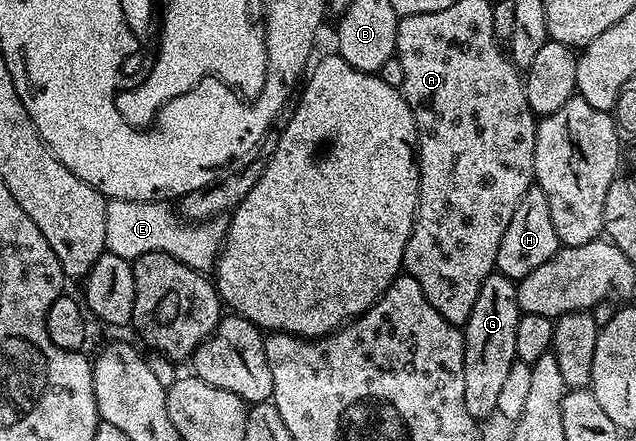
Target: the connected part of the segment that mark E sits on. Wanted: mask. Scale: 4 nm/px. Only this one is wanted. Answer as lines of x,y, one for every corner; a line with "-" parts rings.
110,199
106,202
106,251
129,261
142,257
142,253
166,253
190,269
208,273
216,266
220,248
224,245
224,234
228,232
223,218
205,219
203,223
190,223
172,211
167,202
122,201

